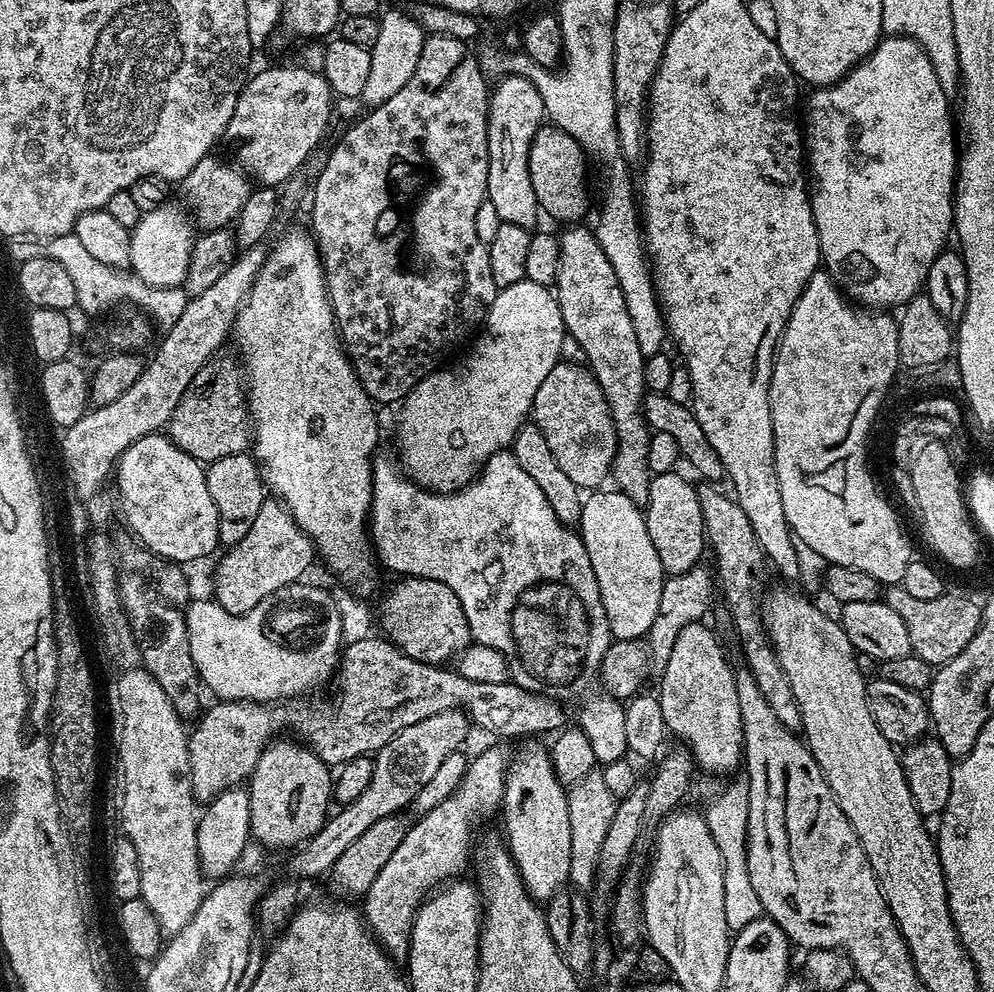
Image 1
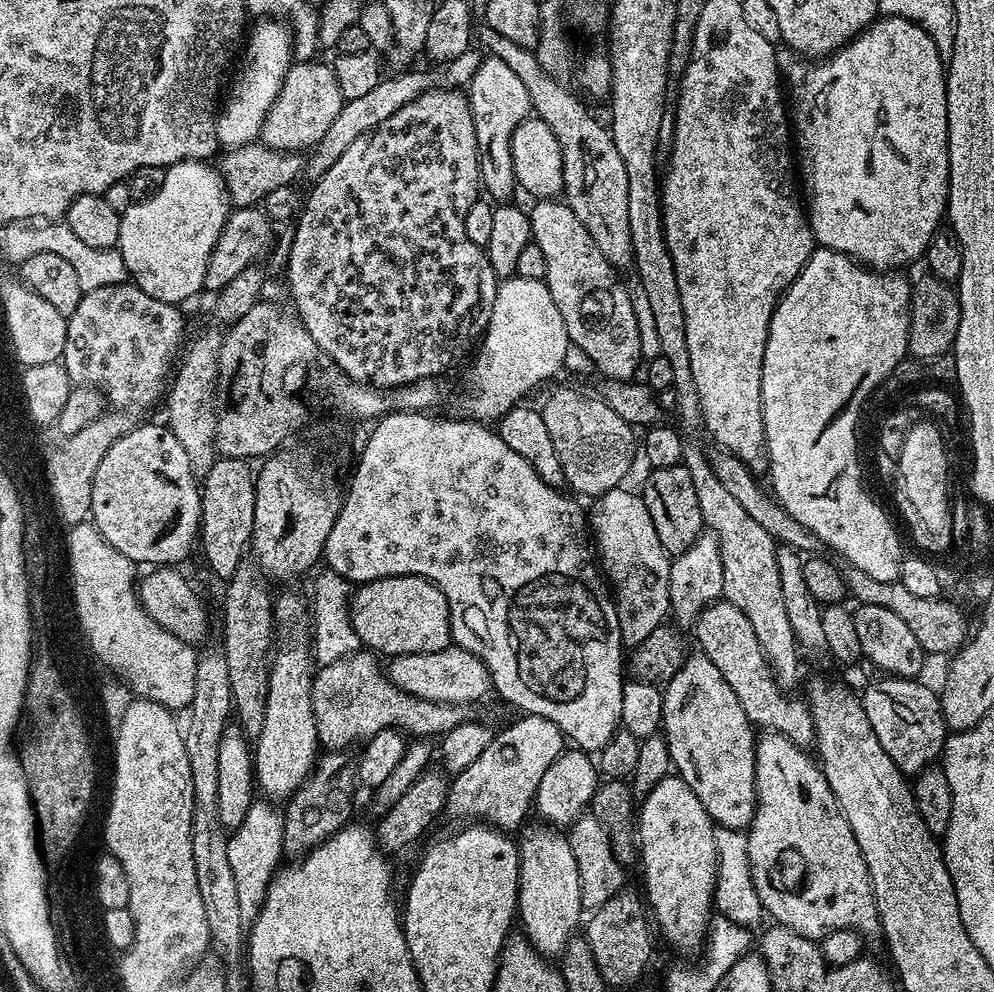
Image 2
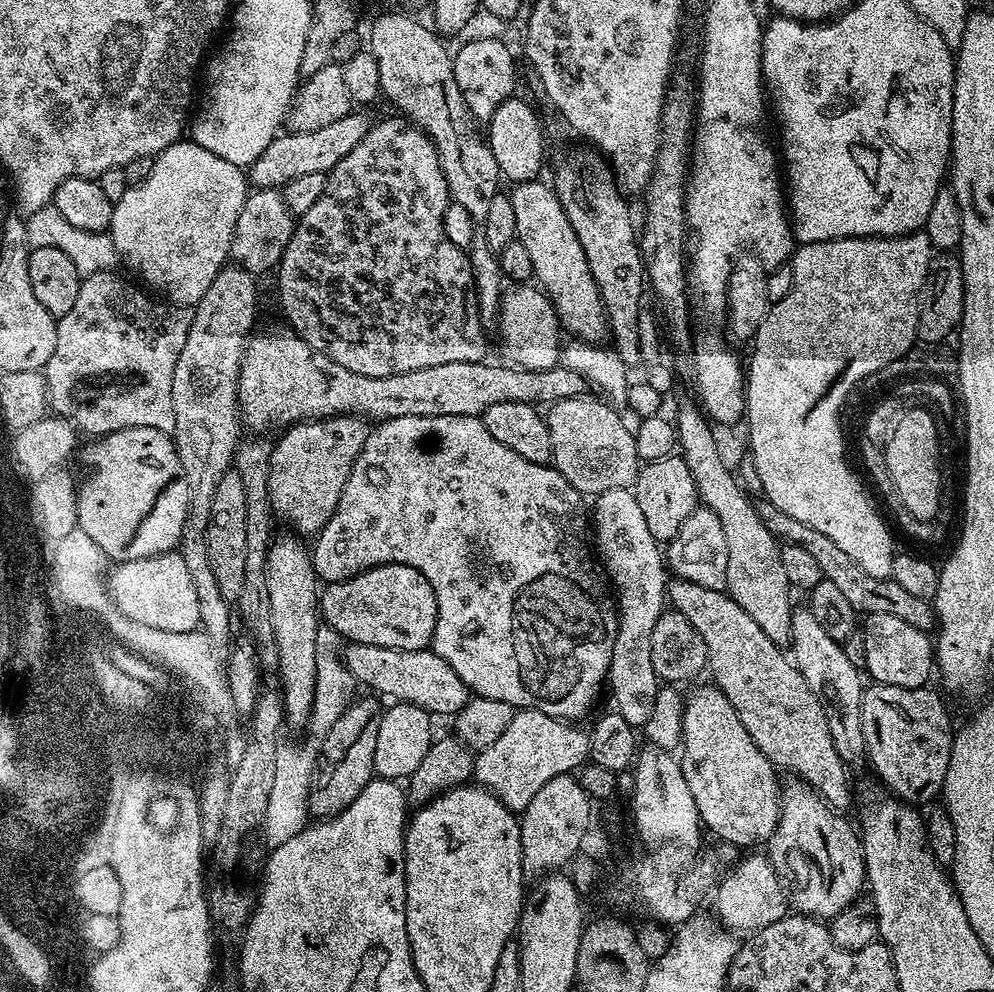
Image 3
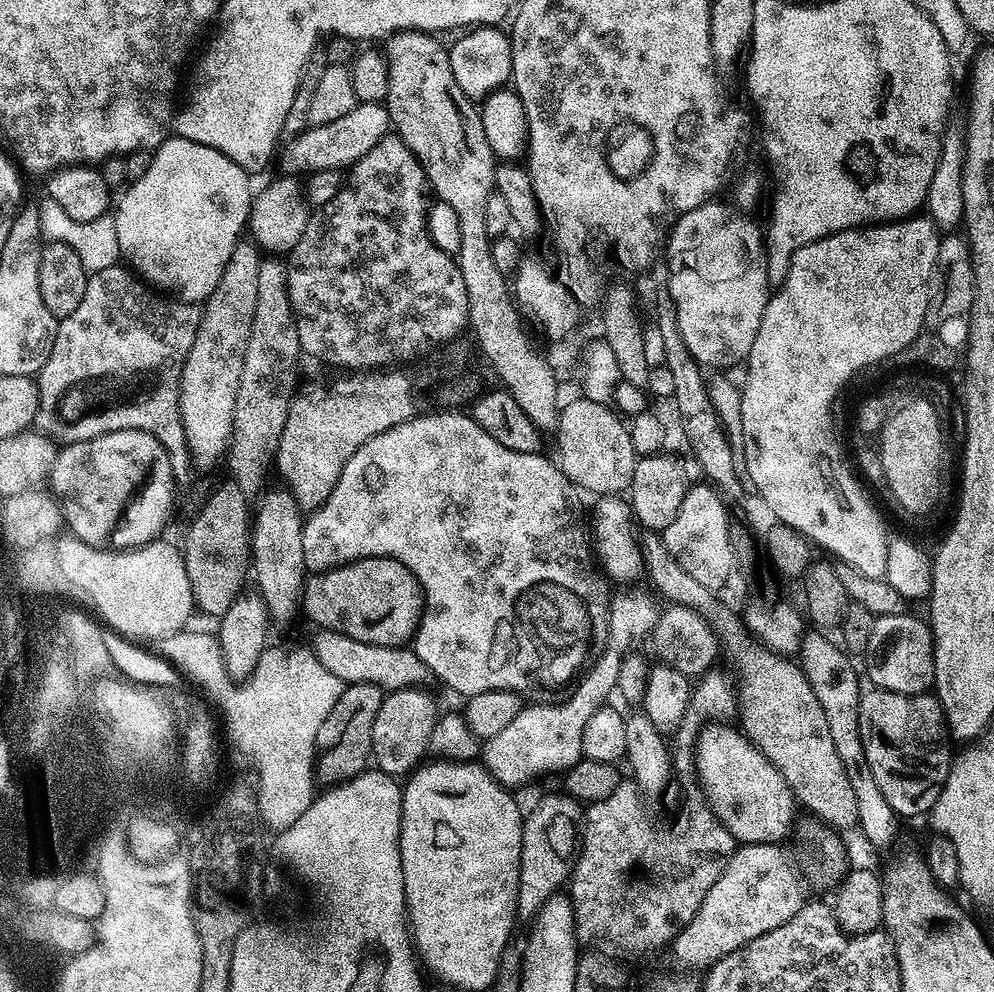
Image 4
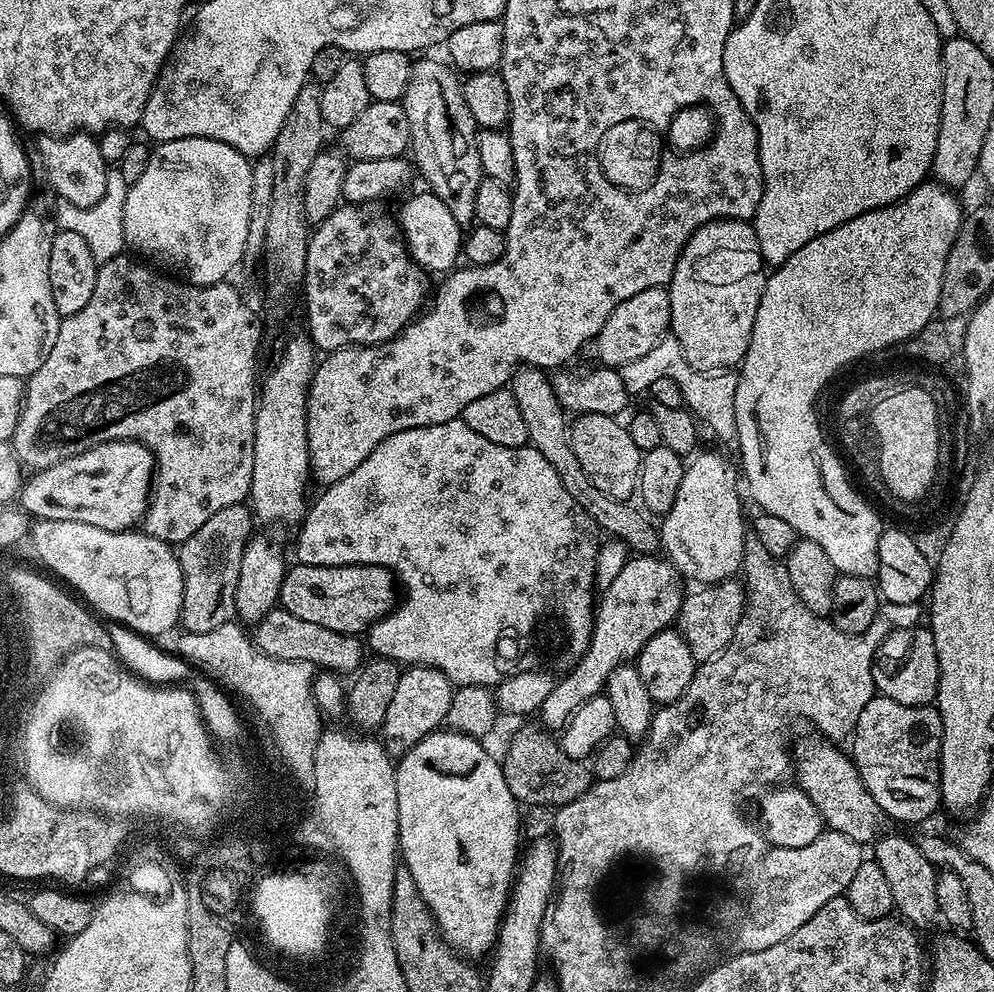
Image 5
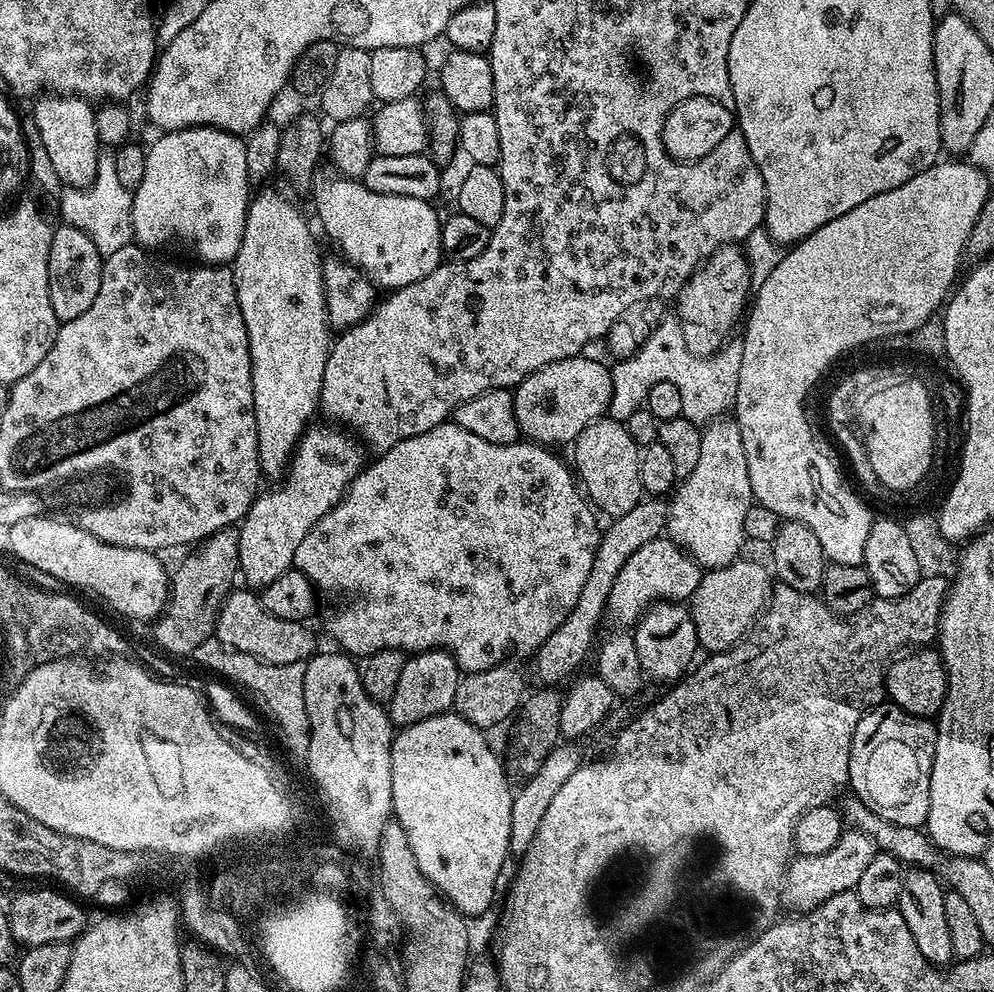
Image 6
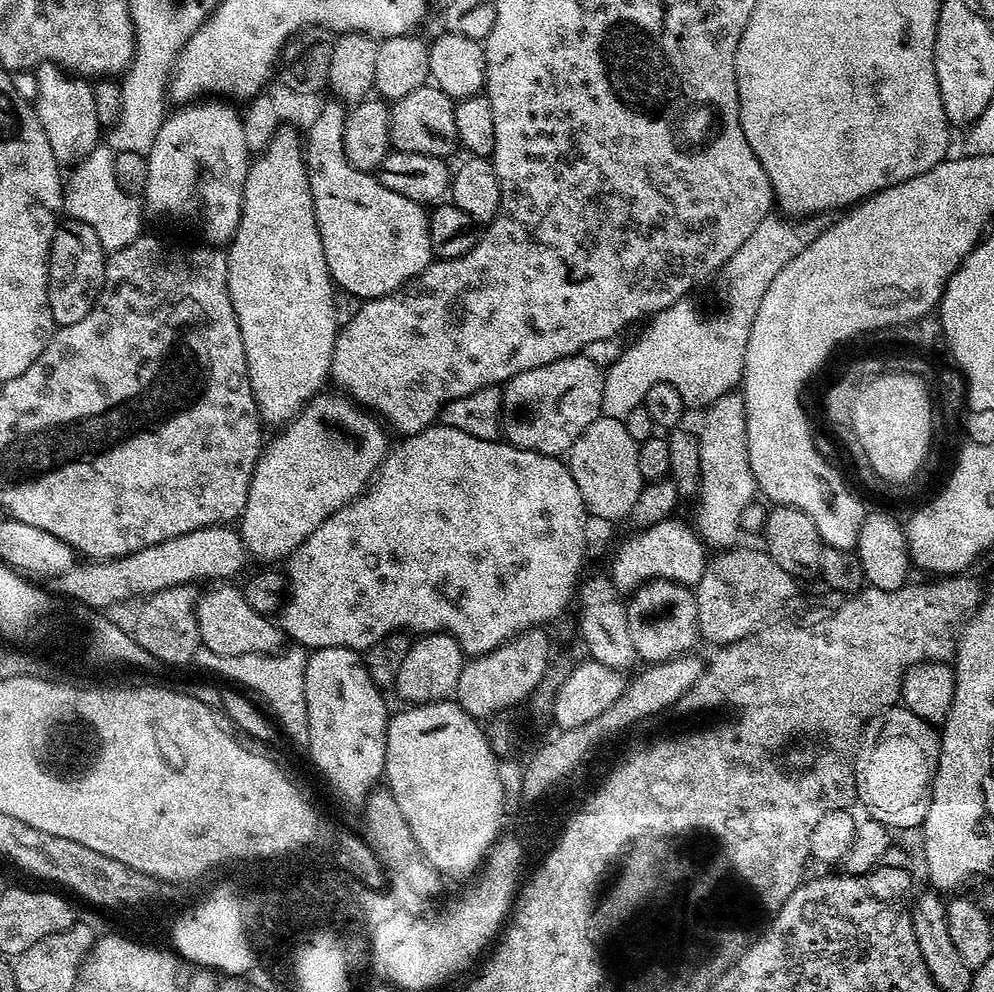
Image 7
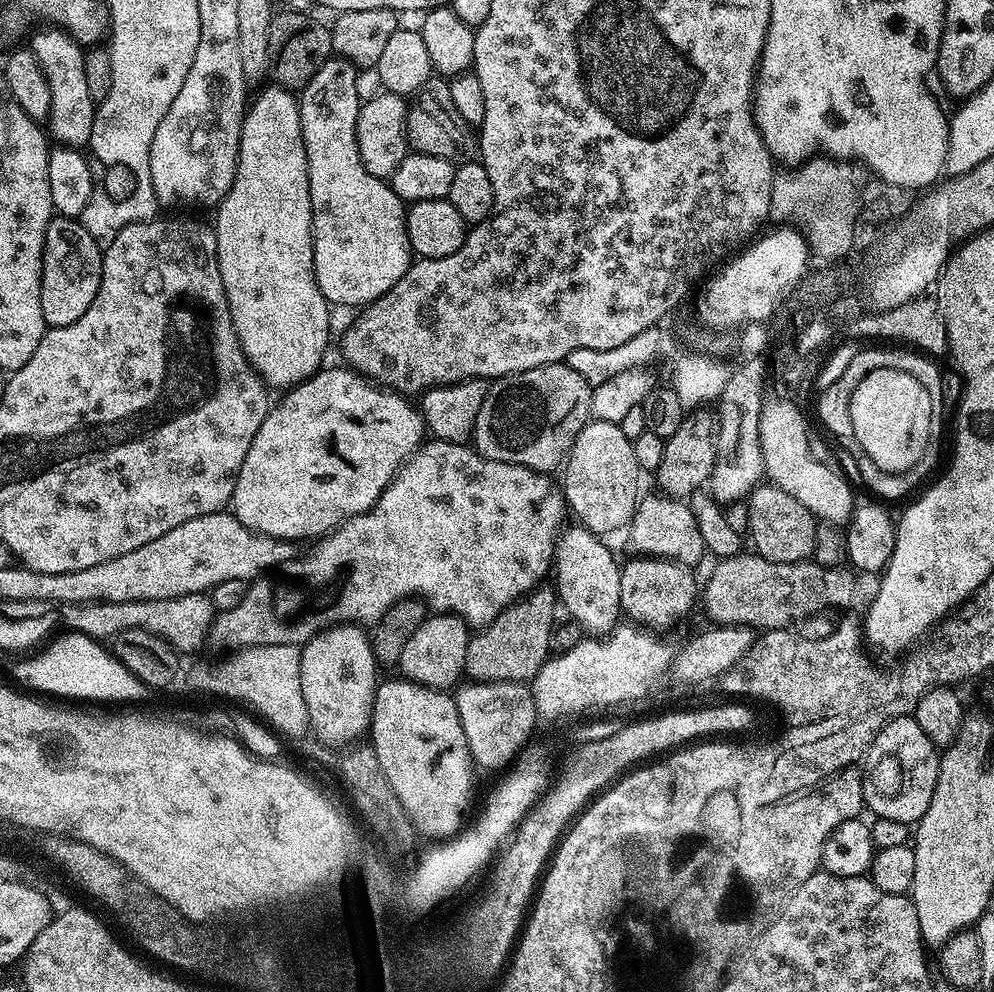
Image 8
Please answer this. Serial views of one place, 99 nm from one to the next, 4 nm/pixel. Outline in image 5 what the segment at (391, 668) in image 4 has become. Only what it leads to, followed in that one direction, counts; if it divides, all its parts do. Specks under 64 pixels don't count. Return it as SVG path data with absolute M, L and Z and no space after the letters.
M279 606L273 608L266 614L266 618L262 618L254 625L254 643L267 656L290 662L310 662L317 669L327 670L332 674L345 674L344 672L352 674L365 663L366 648L358 641L356 636L326 630L326 626L306 622L303 618L294 618L294 614Z

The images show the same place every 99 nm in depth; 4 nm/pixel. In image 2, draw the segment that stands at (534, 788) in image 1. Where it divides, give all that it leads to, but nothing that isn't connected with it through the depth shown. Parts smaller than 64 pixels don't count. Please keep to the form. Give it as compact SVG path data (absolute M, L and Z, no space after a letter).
M543 822L535 823L529 823L519 833L521 836L518 836L520 850L520 885L516 899L518 924L524 927L523 935L541 956L556 958L567 949L569 940L573 939L575 932L572 931L582 924L578 864L574 860L574 851L571 850L570 842L563 831Z

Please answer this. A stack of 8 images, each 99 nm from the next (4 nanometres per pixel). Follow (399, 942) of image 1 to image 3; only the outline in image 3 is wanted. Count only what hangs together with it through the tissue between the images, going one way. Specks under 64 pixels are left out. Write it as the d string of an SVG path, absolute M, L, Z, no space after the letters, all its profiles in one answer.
M522 708L517 711L510 726L506 726L506 731L495 742L490 742L490 746L475 753L474 780L479 787L493 792L511 812L520 814L526 806L530 806L530 798L534 798L534 794L538 794L538 790L542 790L542 786L546 786L550 778L575 773L589 756L590 736L585 729L583 732L575 723L559 720L550 714L542 714L533 708Z

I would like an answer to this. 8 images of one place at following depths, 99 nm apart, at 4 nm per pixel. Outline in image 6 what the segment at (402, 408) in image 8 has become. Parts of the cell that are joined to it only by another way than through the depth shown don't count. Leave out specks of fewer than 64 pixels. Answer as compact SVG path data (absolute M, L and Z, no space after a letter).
M309 427L308 431L300 437L300 443L297 444L296 450L292 454L292 463L288 465L287 472L277 483L281 484L277 488L270 489L269 492L261 491L252 501L250 510L238 525L240 533L238 538L238 558L240 559L238 572L242 580L248 583L245 585L249 589L265 588L267 584L274 582L274 578L278 578L283 572L287 572L289 568L293 567L294 550L298 550L302 538L306 538L306 534L310 534L312 527L344 497L348 487L352 485L352 480L366 467L365 449L362 447L361 441L355 435L349 434L339 427L328 427L332 428Z

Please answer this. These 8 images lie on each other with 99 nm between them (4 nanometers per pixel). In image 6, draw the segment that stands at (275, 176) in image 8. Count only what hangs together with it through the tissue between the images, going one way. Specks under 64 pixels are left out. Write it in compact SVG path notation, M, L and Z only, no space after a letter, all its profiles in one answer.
M267 188L260 190L265 192L257 196L255 193L248 201L242 246L238 246L238 254L230 261L230 267L250 346L260 471L265 477L280 478L292 463L292 454L300 437L310 427L308 419L320 408L322 374L326 374L330 347L330 325L324 297L324 261L322 251L316 245L316 236L303 210L286 193Z

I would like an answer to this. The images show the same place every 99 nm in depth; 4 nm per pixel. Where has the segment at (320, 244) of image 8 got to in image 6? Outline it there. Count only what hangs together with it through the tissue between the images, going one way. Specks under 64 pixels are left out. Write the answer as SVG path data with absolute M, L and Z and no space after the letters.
M324 176L313 179L310 196L316 199L316 216L324 227L324 232L337 244L339 255L349 264L360 269L373 284L384 290L395 290L426 278L442 263L440 246L440 225L442 216L432 209L433 205L422 198L402 198L374 194L363 182L356 178L335 178Z

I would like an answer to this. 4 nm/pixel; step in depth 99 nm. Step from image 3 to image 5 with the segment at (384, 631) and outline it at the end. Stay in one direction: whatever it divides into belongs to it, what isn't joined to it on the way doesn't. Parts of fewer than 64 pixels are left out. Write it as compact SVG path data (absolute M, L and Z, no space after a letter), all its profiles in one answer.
M296 562L293 565L282 578L279 607L294 614L294 618L326 626L326 630L356 636L378 623L398 603L398 581L389 568L365 564L310 566Z

